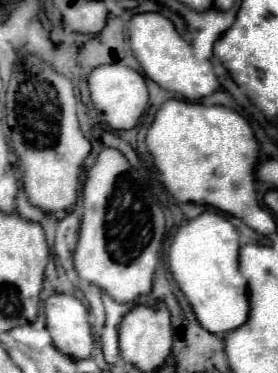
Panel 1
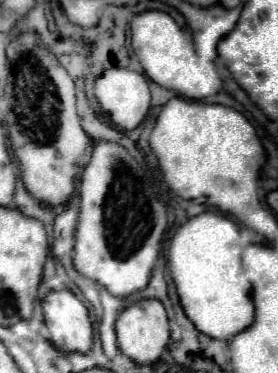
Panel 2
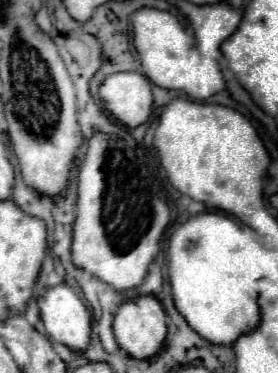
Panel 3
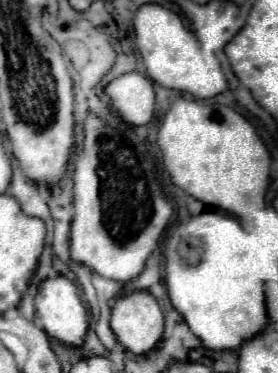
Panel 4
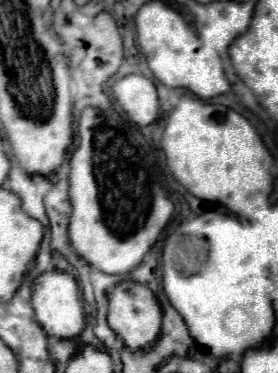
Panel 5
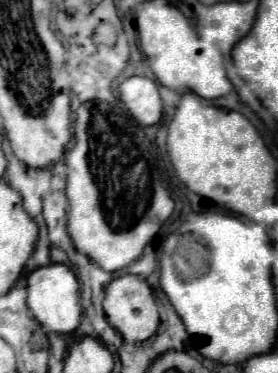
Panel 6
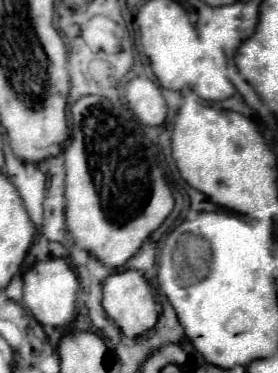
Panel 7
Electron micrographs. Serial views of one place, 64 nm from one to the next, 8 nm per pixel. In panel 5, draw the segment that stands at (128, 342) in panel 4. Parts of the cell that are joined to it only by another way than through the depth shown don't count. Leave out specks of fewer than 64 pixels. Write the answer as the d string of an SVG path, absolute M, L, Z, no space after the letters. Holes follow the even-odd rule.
M120 282L108 294L108 326L124 340L124 344L132 350L144 348L160 334L162 326L162 312L158 300L154 298L152 290L140 282Z

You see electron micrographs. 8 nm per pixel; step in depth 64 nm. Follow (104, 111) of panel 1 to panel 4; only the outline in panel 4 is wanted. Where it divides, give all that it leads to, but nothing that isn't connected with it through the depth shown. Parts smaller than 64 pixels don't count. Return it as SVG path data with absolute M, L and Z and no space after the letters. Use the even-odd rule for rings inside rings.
M140 72L122 74L112 80L104 92L110 96L114 108L126 122L142 126L152 120L156 96L152 80L148 76Z

